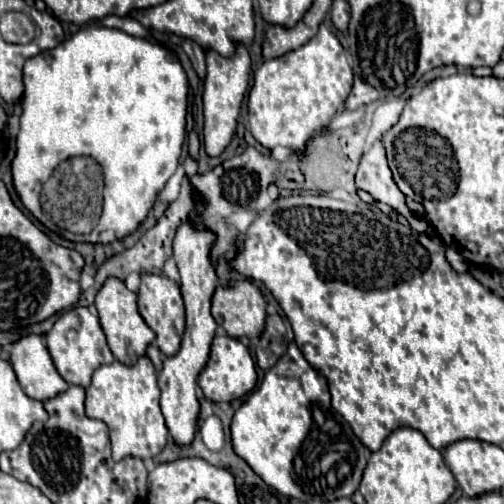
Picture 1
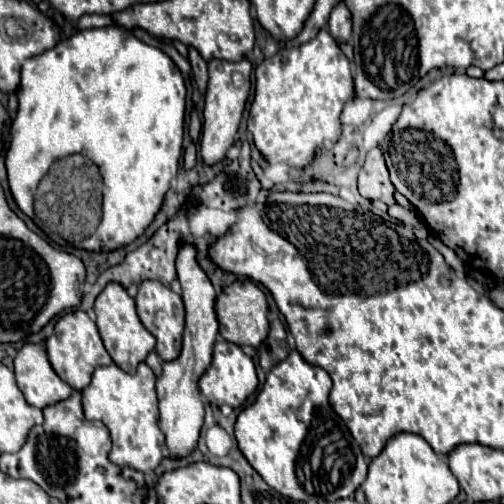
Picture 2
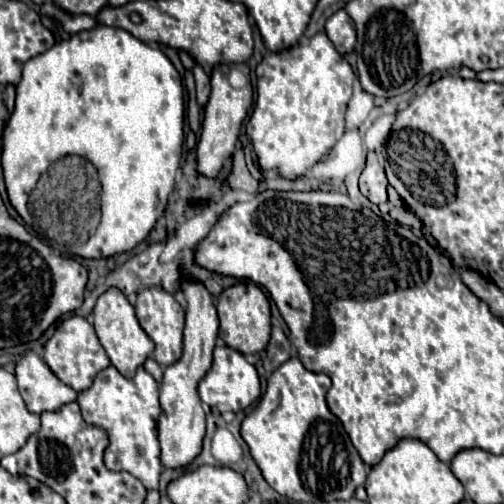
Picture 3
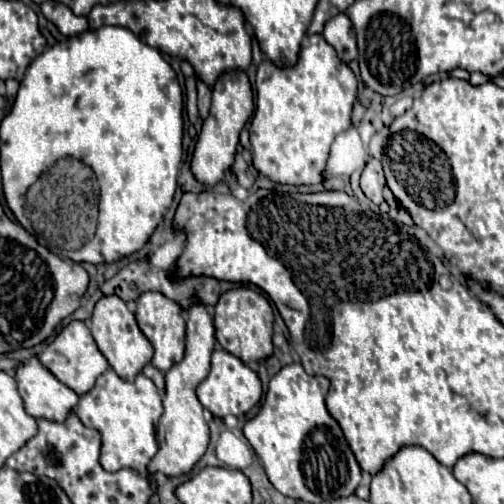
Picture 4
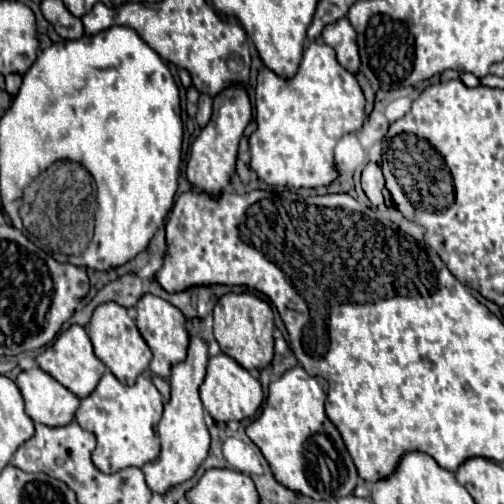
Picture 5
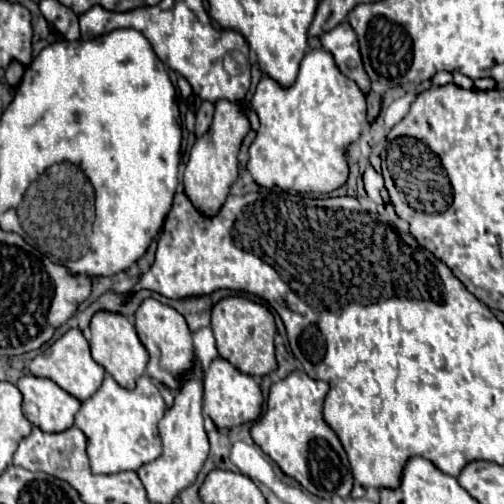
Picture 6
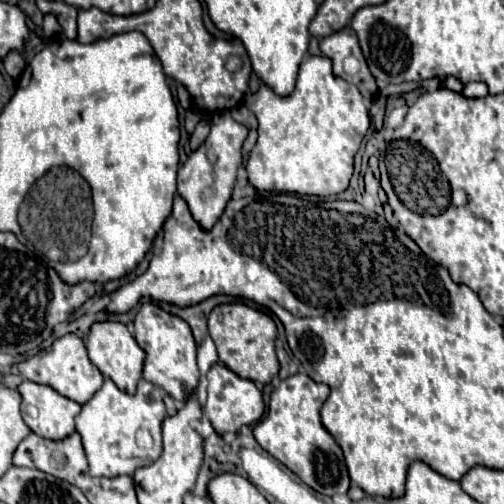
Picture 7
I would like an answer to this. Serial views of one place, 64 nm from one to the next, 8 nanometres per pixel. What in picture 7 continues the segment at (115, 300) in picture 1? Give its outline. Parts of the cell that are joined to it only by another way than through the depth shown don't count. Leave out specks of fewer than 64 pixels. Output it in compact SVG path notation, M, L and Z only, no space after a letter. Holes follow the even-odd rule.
M94 322L92 328L90 328L90 334L88 334L88 342L86 342L86 348L88 348L88 356L90 360L98 366L98 370L112 378L114 384L124 390L124 392L134 392L136 390L136 384L138 380L142 378L142 368L144 368L144 358L146 358L146 352L138 346L134 334L130 332L130 328L122 322Z

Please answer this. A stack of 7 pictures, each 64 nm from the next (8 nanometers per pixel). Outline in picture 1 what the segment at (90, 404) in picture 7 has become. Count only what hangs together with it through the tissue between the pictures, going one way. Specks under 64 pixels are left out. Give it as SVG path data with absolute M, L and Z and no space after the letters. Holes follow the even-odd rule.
M140 356L140 360L132 366L114 360L112 364L104 364L94 372L92 384L86 388L86 416L106 422L114 460L122 460L130 454L148 460L166 446L168 428L158 400L160 388L156 370L148 356Z

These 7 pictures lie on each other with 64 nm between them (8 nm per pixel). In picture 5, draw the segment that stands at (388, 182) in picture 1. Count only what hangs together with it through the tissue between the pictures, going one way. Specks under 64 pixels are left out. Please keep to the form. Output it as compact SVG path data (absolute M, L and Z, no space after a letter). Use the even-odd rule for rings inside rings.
M376 162L366 164L364 172L362 172L362 188L366 192L366 196L370 198L372 204L382 204L382 188L384 188L384 176L382 176L382 168Z

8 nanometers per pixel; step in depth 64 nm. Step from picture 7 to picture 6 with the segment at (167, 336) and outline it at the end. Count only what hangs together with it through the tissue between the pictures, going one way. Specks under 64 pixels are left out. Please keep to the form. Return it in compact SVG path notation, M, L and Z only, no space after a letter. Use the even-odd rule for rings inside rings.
M146 298L136 310L136 324L134 326L136 326L136 332L142 340L142 344L150 352L150 362L148 362L146 372L154 380L166 384L168 388L178 390L180 372L186 372L188 368L192 368L192 360L194 360L192 336L190 336L190 328L186 324L184 316L168 304L162 304L154 298Z

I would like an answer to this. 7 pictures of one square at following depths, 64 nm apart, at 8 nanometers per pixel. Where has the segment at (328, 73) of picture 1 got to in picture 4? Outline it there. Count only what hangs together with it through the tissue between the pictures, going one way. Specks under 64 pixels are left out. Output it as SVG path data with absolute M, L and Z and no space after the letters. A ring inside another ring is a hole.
M322 34L308 38L302 46L298 62L294 66L280 68L272 60L264 58L256 76L256 110L250 122L250 144L254 156L254 168L280 184L316 184L322 180L322 168L326 164L334 138L350 126L352 102L356 98L356 76L336 56L336 50L324 40Z

